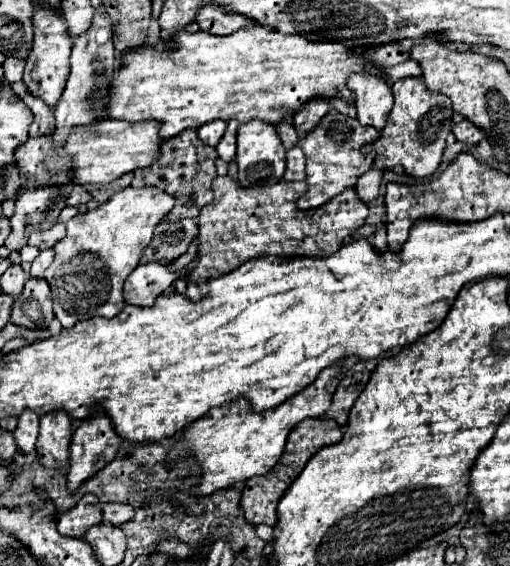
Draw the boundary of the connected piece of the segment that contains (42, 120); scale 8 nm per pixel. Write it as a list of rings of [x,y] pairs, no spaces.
[[[24,93],[22,95],[22,101],[30,107],[30,111],[34,113],[34,123],[30,125],[30,137],[38,137],[42,133],[54,133],[56,125],[54,125],[54,115],[52,115],[52,109],[40,101],[38,97],[30,95],[30,93]]]

